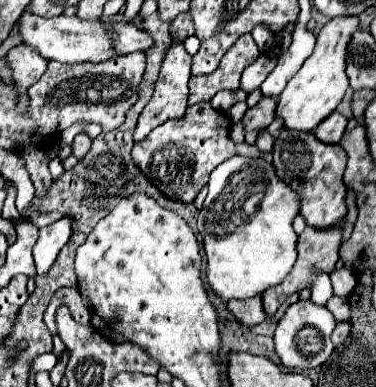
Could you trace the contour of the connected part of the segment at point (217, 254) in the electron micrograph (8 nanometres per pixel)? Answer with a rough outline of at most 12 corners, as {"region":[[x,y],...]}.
{"region":[[269,162],[213,170],[197,228],[223,302],[297,260],[297,194]]}

